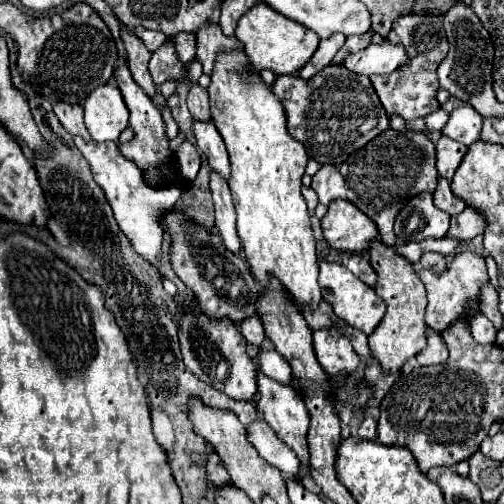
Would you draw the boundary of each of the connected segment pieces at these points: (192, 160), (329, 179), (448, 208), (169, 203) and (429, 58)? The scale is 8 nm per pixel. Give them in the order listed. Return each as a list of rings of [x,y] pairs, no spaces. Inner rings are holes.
[[[185,140],[177,152],[175,152],[175,160],[177,160],[177,166],[179,166],[179,172],[181,172],[181,178],[191,182],[195,180],[199,168],[201,168],[201,158],[197,154],[197,150],[191,146],[189,140]]]
[[[321,166],[321,170],[313,176],[311,188],[317,192],[321,204],[329,204],[335,198],[345,198],[345,178],[339,174],[335,166]]]
[[[439,176],[439,184],[437,184],[437,190],[433,192],[433,200],[435,200],[435,206],[439,210],[449,212],[451,216],[459,214],[465,208],[465,202],[457,200],[457,196],[453,196],[451,186],[449,186],[449,182],[443,176]]]
[[[77,136],[75,146],[89,160],[93,176],[95,176],[97,184],[105,190],[107,202],[111,204],[115,220],[119,222],[123,234],[131,240],[135,250],[141,252],[141,256],[145,256],[149,262],[153,262],[157,266],[161,242],[163,242],[161,218],[177,204],[177,200],[181,198],[183,186],[173,184],[173,186],[165,186],[165,188],[149,188],[143,182],[143,176],[141,176],[141,170],[137,170],[137,164],[133,164],[131,160],[125,160],[125,156],[121,156],[117,142],[105,142],[105,144],[99,144],[93,140],[85,142],[81,136]]]
[[[407,14],[393,22],[393,28],[387,36],[389,42],[397,42],[405,46],[405,52],[409,56],[409,64],[405,68],[397,68],[397,72],[389,76],[373,75],[370,77],[373,88],[387,110],[387,114],[397,114],[405,120],[417,120],[425,118],[427,114],[439,110],[437,102],[437,66],[447,56],[447,38],[443,30],[443,18],[435,14]]]

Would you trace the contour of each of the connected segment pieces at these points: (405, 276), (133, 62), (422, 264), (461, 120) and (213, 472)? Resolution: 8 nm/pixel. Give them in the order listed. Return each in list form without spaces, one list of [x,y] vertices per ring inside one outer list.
[[[373,240],[369,248],[369,262],[373,270],[377,272],[377,284],[375,292],[379,298],[385,300],[387,312],[375,332],[369,336],[369,348],[373,352],[373,358],[383,366],[385,372],[397,372],[409,358],[417,356],[421,348],[425,348],[425,308],[427,308],[427,298],[425,298],[425,286],[421,278],[417,276],[413,264],[395,252],[395,248],[389,248],[387,244],[381,244],[379,240]]]
[[[123,30],[123,42],[127,48],[127,62],[129,62],[129,70],[133,74],[133,80],[147,92],[147,96],[155,98],[157,96],[157,86],[151,80],[151,74],[147,70],[147,64],[151,60],[151,52],[145,48],[145,44],[141,44],[141,40],[131,34],[129,30]]]
[[[435,252],[423,254],[417,266],[419,266],[419,268],[425,268],[425,270],[431,270],[431,272],[435,272],[435,274],[441,274],[441,272],[447,268],[445,256],[443,256],[443,254],[435,254]]]
[[[461,106],[449,114],[449,122],[443,126],[441,134],[449,136],[451,140],[457,140],[465,146],[471,146],[479,138],[481,126],[483,126],[481,114],[473,112],[473,108],[469,108],[469,106]]]
[[[215,452],[209,454],[207,474],[209,474],[209,480],[211,480],[215,486],[227,486],[227,484],[231,484],[229,472],[225,472],[225,466],[221,464],[221,460],[219,460],[219,456],[217,456]]]

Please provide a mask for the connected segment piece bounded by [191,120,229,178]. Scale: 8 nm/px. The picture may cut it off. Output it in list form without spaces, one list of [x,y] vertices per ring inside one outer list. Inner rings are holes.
[[[193,122],[193,134],[197,138],[197,146],[203,150],[203,154],[209,160],[209,166],[213,170],[217,170],[219,174],[223,174],[225,178],[229,178],[229,156],[227,156],[227,148],[225,142],[221,138],[221,134],[217,132],[215,124],[205,124],[205,122]]]

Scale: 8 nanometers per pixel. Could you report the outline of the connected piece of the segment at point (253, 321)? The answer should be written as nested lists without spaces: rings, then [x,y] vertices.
[[[259,316],[245,318],[241,322],[241,330],[243,330],[243,336],[247,338],[247,342],[253,346],[261,346],[261,342],[265,340],[265,332],[263,332],[263,324],[261,324]]]

